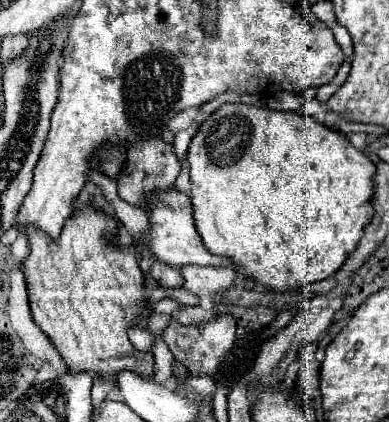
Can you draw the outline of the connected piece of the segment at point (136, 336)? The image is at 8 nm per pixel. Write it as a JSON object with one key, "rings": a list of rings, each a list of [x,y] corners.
{"rings":[[[139,325],[129,327],[127,335],[129,335],[129,341],[133,343],[133,347],[135,347],[135,349],[145,351],[145,353],[153,353],[155,335],[153,335],[153,333],[151,333],[147,327],[139,327]]]}

